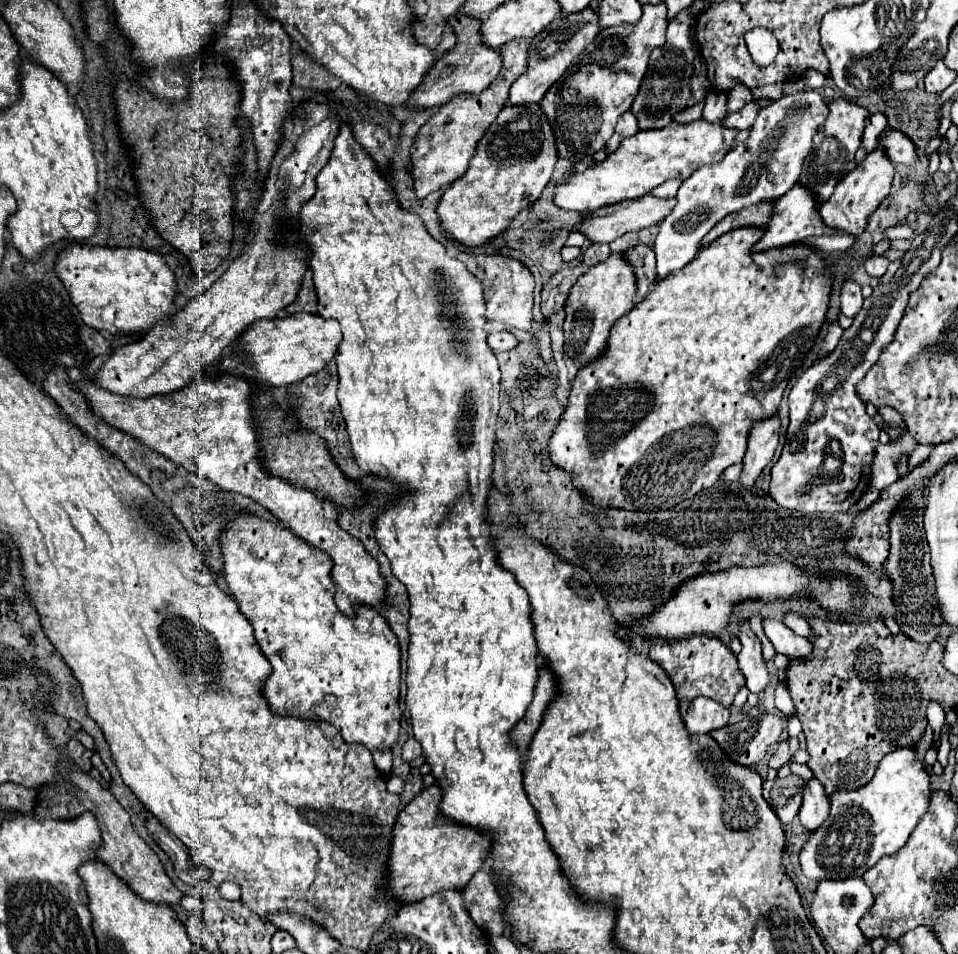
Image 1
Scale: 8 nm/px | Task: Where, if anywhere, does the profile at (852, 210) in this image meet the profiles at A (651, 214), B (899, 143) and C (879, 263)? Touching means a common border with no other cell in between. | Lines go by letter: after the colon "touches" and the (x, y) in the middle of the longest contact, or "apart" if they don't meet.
A: apart
B: touches (885, 152)
C: apart

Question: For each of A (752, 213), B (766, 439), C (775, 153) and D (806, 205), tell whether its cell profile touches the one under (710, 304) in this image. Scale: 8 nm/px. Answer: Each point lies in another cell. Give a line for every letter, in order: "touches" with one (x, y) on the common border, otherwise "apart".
A: touches (730, 231)
B: touches (749, 432)
C: touches (681, 267)
D: touches (757, 241)

